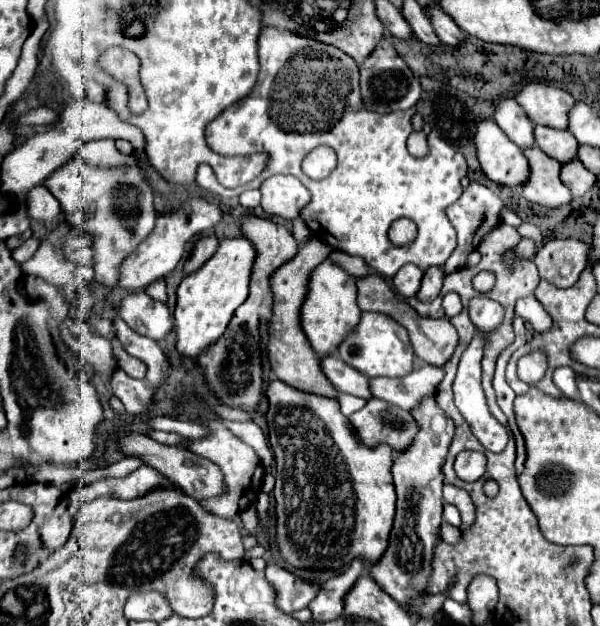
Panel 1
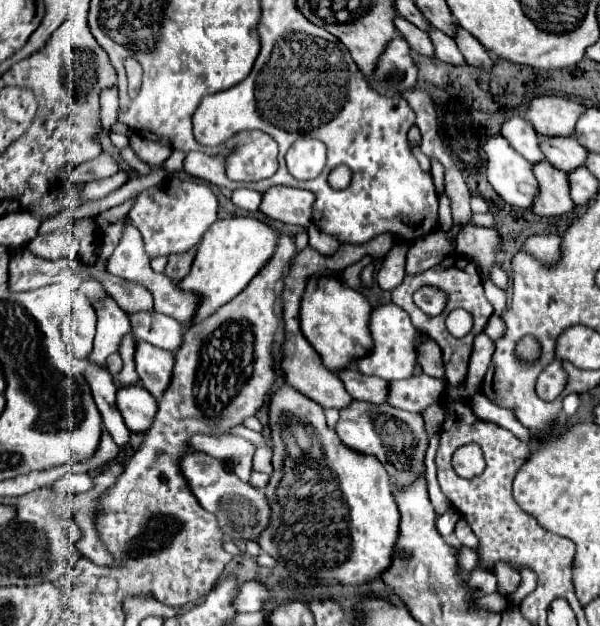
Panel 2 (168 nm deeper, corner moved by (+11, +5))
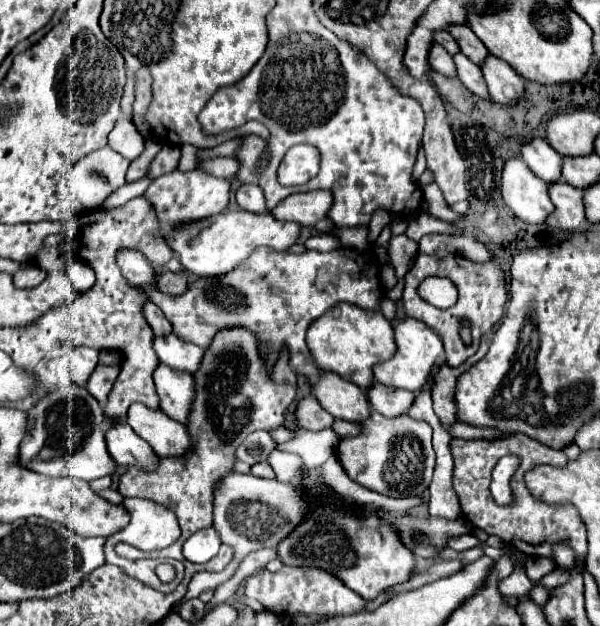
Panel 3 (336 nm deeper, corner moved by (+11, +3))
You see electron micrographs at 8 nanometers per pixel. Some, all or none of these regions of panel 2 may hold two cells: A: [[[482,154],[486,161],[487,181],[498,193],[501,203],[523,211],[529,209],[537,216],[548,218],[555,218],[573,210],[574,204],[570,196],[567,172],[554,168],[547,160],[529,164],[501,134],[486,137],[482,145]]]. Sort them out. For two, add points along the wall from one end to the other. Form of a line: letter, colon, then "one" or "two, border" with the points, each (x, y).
A: two, border (532, 164), (531, 170), (537, 182), (537, 193), (529, 209)

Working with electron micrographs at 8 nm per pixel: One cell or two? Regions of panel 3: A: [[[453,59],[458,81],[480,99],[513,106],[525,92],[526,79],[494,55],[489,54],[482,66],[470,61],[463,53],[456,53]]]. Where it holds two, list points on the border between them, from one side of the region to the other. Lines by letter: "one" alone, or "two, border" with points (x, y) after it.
A: two, border (480, 66), (481, 74), (491, 99)

